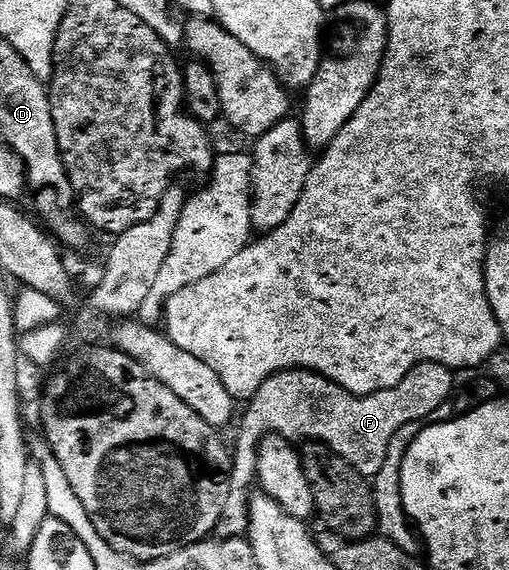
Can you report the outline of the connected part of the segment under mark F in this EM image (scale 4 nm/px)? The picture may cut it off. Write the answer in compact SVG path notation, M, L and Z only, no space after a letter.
M420 363L412 367L412 371L396 383L396 387L376 391L367 397L354 397L344 391L344 387L306 369L285 369L269 377L245 406L247 409L242 417L242 430L238 433L238 446L232 449L230 490L218 521L217 536L240 537L250 526L249 503L258 475L258 444L263 437L273 435L285 437L291 443L307 441L324 444L361 477L372 479L384 467L388 447L392 439L403 432L401 429L425 422L430 419L425 417L432 416L445 401L447 404L451 400L456 389L454 377L455 370L440 363Z

